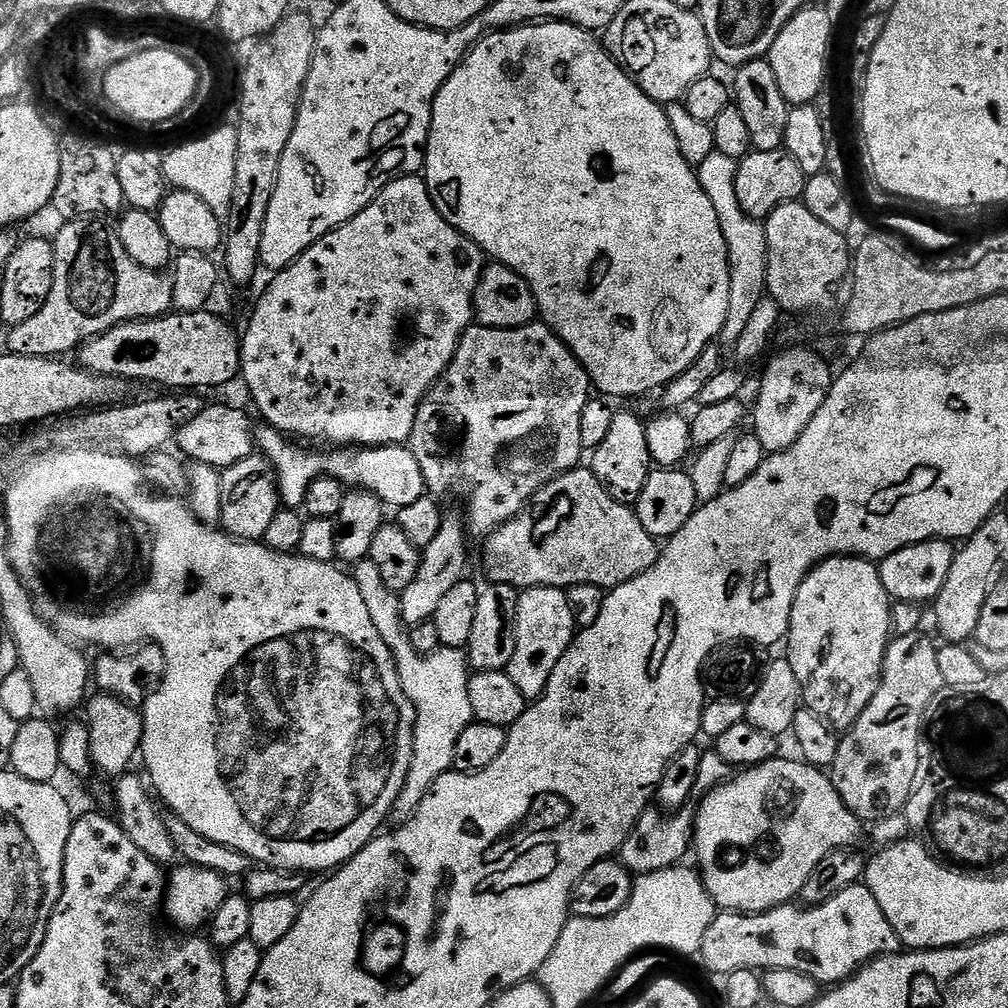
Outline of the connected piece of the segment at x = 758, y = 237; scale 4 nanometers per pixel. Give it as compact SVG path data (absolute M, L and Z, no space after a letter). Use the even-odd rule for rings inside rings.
M714 151L698 167L700 185L702 190L706 190L706 198L714 202L714 211L718 213L728 247L730 310L726 310L722 333L723 343L728 343L728 346L734 346L738 342L743 328L750 323L754 306L758 306L758 302L766 298L768 290L768 230L761 221L750 219L738 203L738 194L734 190L737 163L734 158L726 158L726 154Z

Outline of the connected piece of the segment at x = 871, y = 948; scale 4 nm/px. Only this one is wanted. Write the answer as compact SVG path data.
M861 882L850 886L846 890L842 890L838 894L834 894L834 898L830 898L821 904L813 904L811 906L799 906L796 908L795 903L783 904L769 912L730 912L727 910L717 911L714 922L710 922L710 930L706 930L706 938L702 938L702 946L698 953L699 959L704 959L704 964L712 972L717 972L720 978L727 977L729 972L738 970L739 968L755 968L757 970L767 970L769 968L781 968L782 970L802 970L802 974L810 974L810 978L814 978L822 986L835 986L841 984L842 981L848 980L858 969L864 965L876 960L880 956L888 956L891 952L901 951L902 945L898 934L894 930L894 926L890 926L890 922L886 922L886 914L882 914L882 906L878 906L878 898L874 898L874 894L870 894L868 885Z

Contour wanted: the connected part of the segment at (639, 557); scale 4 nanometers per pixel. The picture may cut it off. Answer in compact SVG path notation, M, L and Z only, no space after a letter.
M577 466L541 486L513 520L488 533L484 544L484 572L493 584L512 584L517 590L540 584L572 590L575 584L593 584L611 590L650 570L658 555L658 541L638 522L635 511L598 482L591 467Z

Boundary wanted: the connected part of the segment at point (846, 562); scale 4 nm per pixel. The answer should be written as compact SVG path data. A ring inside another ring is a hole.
M831 556L829 560L817 564L812 569L812 573L804 579L802 586L798 586L798 594L794 598L786 637L786 645L788 644L786 659L790 662L790 666L794 666L794 674L797 675L803 703L814 700L816 705L814 711L823 716L837 731L844 732L851 728L865 710L866 705L873 700L874 694L877 693L884 670L885 654L893 635L892 605L893 601L890 599L888 591L882 586L879 567L873 561L864 559L863 556Z

